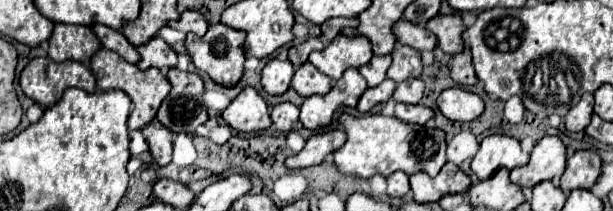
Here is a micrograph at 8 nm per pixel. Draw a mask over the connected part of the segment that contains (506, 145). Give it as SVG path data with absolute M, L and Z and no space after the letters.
M490 135L480 143L480 149L472 159L472 171L478 179L488 179L498 169L522 167L528 163L528 159L530 155L522 151L516 139L506 135Z

